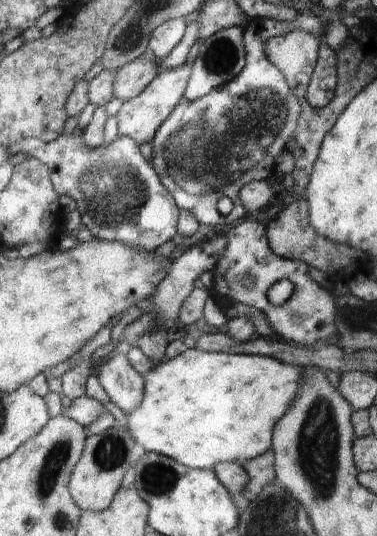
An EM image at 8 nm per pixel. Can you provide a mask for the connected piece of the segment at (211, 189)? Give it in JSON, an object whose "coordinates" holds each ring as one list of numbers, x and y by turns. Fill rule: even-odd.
{"coordinates":[[258,16,249,19,249,21,242,27,243,30,243,44,245,49,245,64,243,70,234,78,231,82,225,83,223,86,215,87,211,92,203,95,201,98,195,100,189,100,188,98,182,98,178,105,172,110,172,113,160,124,160,127,156,130,154,137,152,138,152,160,151,164,154,171,159,175,160,181,164,184,164,187,173,195,178,207,180,209,191,211,200,224,204,225,230,225,233,221,238,221,240,217,244,217,248,213,247,209,240,201,239,193,247,183,262,181,275,175,275,165,278,156,282,151,286,150,286,142,292,139,293,134,297,126,297,121,301,112,301,105,299,99,292,93,291,87,288,85,284,74,267,58,264,51,266,42,274,36,284,35,286,32,292,31,296,25,288,23,288,21,280,21,272,18],[221,197,230,197,232,199,234,207,230,214,223,215,216,206,218,200]]}

